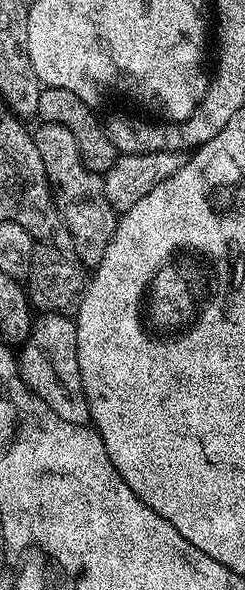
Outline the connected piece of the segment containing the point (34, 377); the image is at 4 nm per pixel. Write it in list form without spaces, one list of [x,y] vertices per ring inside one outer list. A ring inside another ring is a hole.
[[[47,311],[34,318],[31,333],[17,353],[19,375],[27,388],[39,396],[62,421],[87,425],[91,421],[91,412],[79,378],[75,322],[70,316],[63,316],[67,315]]]

